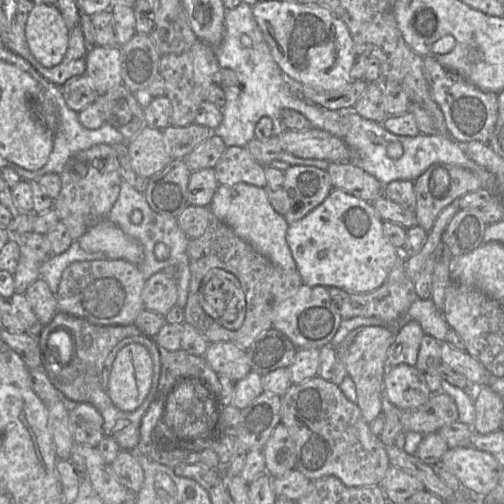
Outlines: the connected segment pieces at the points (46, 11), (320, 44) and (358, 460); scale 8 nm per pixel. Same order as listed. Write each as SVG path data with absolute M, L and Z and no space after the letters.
M35 6L27 18L25 36L34 58L44 67L61 63L68 47L68 30L61 13L53 6Z
M266 1L252 6L252 13L280 70L293 80L316 90L339 90L351 83L350 70L357 53L348 27L329 8L291 2Z
M318 376L292 384L281 397L281 424L289 431L295 446L295 469L310 480L334 476L346 486L378 486L391 466L387 447L364 420L359 407L349 401L338 385Z

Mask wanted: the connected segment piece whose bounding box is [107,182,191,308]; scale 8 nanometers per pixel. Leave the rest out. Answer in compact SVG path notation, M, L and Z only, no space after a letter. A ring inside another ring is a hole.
M122 182L119 197L107 218L117 225L124 233L135 238L141 244L143 259L137 266L146 280L155 273L163 272L163 270L169 266L176 267L176 282L178 282L179 286L176 306L184 308L187 303L191 279L189 258L187 254L189 238L179 227L176 217L162 215L153 211L148 205L143 193L137 191L126 182ZM158 243L163 243L168 247L169 257L167 260L160 260L155 255L155 246Z

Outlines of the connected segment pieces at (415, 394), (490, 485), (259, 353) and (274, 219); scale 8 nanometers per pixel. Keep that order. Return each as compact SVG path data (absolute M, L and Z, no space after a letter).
M407 364L388 368L383 379L383 391L386 399L400 411L418 408L432 395L425 375Z
M473 446L448 449L441 465L471 493L482 497L496 487L503 469L491 454Z
M271 328L260 334L247 349L251 372L261 376L279 368L289 368L298 348L280 331Z
M245 183L219 185L208 208L213 216L227 224L238 237L273 264L285 270L296 270L295 261L286 241L289 224L283 215L274 210L265 188Z

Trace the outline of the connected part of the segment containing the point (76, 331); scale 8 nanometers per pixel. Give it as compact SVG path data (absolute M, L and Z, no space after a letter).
M59 310L59 311L58 311L58 312L57 312L57 313L56 313L56 314L55 314L55 316L54 316L54 318L53 318L53 319L52 319L52 321L51 321L51 322L50 322L50 323L49 323L49 324L47 324L47 325L46 325L46 327L49 327L49 328L51 328L51 332L54 332L54 331L56 331L56 330L62 330L62 332L65 332L65 333L67 333L67 334L68 334L68 336L69 336L69 337L70 337L70 341L71 341L71 344L72 344L72 350L71 350L71 349L70 349L70 347L69 347L69 344L68 344L68 343L67 343L67 340L66 340L66 338L65 338L65 336L64 336L64 335L63 335L63 334L62 334L62 333L61 333L61 335L62 335L62 337L63 337L63 339L56 339L56 344L55 344L55 345L54 345L54 346L52 346L52 347L49 347L49 345L48 345L48 351L45 351L45 352L44 352L44 355L43 355L43 353L42 353L42 349L41 349L41 346L40 346L40 350L41 350L41 354L42 354L42 368L43 368L43 369L44 369L44 371L45 371L45 372L46 372L46 373L47 373L47 375L48 375L48 376L49 376L49 378L50 378L50 380L51 380L51 382L52 382L52 383L53 383L53 385L54 385L54 386L55 386L55 388L56 388L56 389L58 389L58 390L59 390L59 391L60 391L60 392L61 392L61 393L62 393L62 395L63 395L63 396L64 396L64 397L65 397L65 398L66 398L66 399L68 399L68 400L71 400L71 401L88 401L88 402L90 402L90 403L91 403L91 404L92 404L92 405L93 405L93 406L94 406L94 407L96 407L96 408L97 408L97 410L98 410L98 411L99 411L99 412L100 412L100 414L101 414L101 416L102 416L102 418L103 418L103 431L104 431L104 434L105 434L105 436L108 436L108 437L111 437L111 438L113 438L113 439L114 439L114 440L115 440L115 441L116 441L116 442L117 442L117 443L118 443L118 444L119 444L119 445L120 445L120 447L121 447L121 449L123 449L123 450L127 450L127 451L131 451L131 450L134 450L134 449L135 449L135 448L136 448L136 447L137 447L137 445L138 445L138 443L139 443L139 440L140 440L140 424L141 424L141 420L142 420L142 417L143 417L143 416L144 416L144 414L145 414L145 412L146 412L146 411L147 411L147 409L148 409L148 408L149 408L149 406L150 406L150 404L151 404L151 403L152 403L152 401L153 401L153 399L154 399L154 398L155 398L155 396L156 396L156 392L157 392L157 387L158 387L158 383L159 383L159 379L160 379L160 373L161 373L161 363L160 363L160 353L159 353L159 347L158 347L158 345L157 345L157 344L156 344L156 342L155 342L155 341L154 341L154 338L153 338L153 337L148 337L148 336L146 336L146 335L144 335L144 334L143 334L143 333L142 333L142 332L141 332L141 331L140 331L140 330L139 330L139 329L138 329L138 328L137 328L137 326L136 326L136 325L135 325L135 324L129 324L129 325L97 325L97 324L94 324L94 323L91 323L91 322L89 322L89 321L87 321L87 320L84 320L84 319L82 319L82 318L80 318L80 317L77 317L77 316L74 316L74 315L71 315L71 314L68 314L68 313L65 313L65 312L63 312L63 311L60 311L60 310Z

